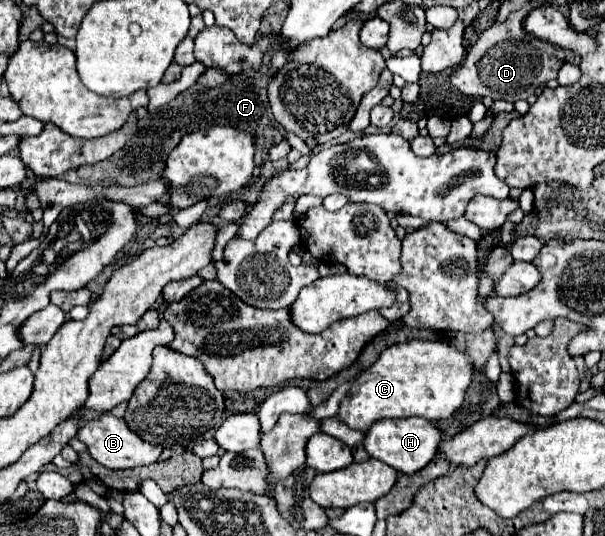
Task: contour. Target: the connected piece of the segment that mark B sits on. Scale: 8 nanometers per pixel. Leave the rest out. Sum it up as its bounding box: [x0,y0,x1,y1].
[77,413,161,469]

